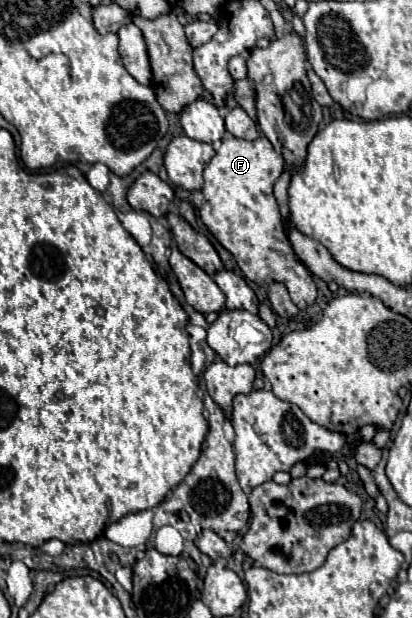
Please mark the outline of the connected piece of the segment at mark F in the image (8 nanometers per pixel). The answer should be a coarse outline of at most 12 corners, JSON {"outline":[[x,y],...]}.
{"outline":[[225,134],[199,214],[249,280],[315,302],[281,228],[267,138]]}

